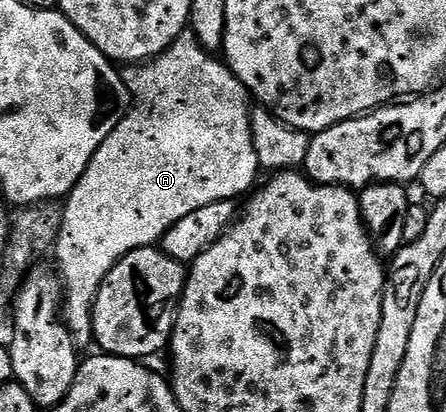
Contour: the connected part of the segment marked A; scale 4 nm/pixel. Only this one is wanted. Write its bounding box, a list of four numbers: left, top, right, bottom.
[56,33,261,348]

